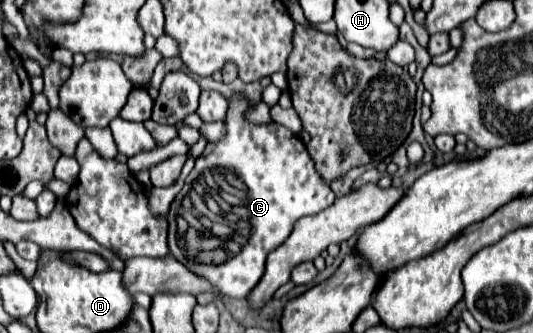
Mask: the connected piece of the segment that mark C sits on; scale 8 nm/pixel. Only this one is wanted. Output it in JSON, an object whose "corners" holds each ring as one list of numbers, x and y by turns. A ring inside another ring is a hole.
{"corners":[[234,97,234,99,230,99,230,109,228,109,228,115,226,115,226,119,224,119,224,123,226,123,226,129,228,129,228,133,226,133,226,137,222,139,222,141,218,141,218,143,208,143,206,145,206,149,204,149,204,153,196,159,196,165,194,165,194,169,190,171,190,175,186,177,186,181,184,181,184,187,182,187,182,191,174,197,174,201,172,201,172,205,170,205,170,211,168,211,168,245,170,245,170,253,182,263,182,265,188,265,188,269,192,269,192,273,196,273,196,275,200,275,200,277,204,277,210,285,214,285,216,287,216,291,222,295,222,297,232,297,232,299,242,299,244,295,248,295,248,291,260,281,260,277,262,277,262,273,264,273,264,263,266,263,266,255,272,251,272,249,276,249,288,235,290,235,290,231,292,231,292,227,294,227,294,223,300,219,300,217,304,217,304,215,316,215,316,213,320,213,320,211,324,211,326,207,330,207,334,201,336,201,336,195,334,195,334,191,332,191,332,187,316,173,316,169,314,169,314,161,312,161,312,157,308,155,308,151,306,151,306,147,304,147,304,143,300,141,300,137,296,137,290,129,286,129,286,127,282,127,282,125,278,125,278,123,274,123,274,121,270,121,270,123,264,123,264,125,252,125,252,123,248,123,246,119,244,119,244,111,248,109,248,105,240,99,240,97],[206,197,212,197,216,203,218,203,218,207,220,207,220,215,218,215,218,221,214,221,214,213,212,213,212,219,210,219,210,223,212,225,208,225,208,229,196,229,196,227,192,227,192,225,184,225,184,221,198,221,198,219,208,219,206,217,206,213,198,213,200,209,208,209,208,205,206,205],[180,227,192,227,192,231,194,231,194,239,192,239,192,245,180,245,180,239,182,239,182,229]]}

